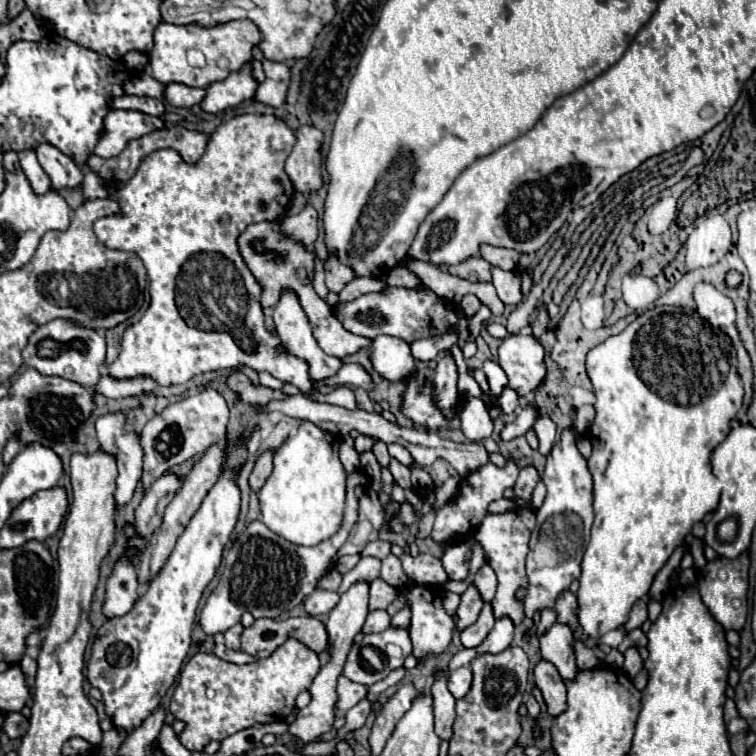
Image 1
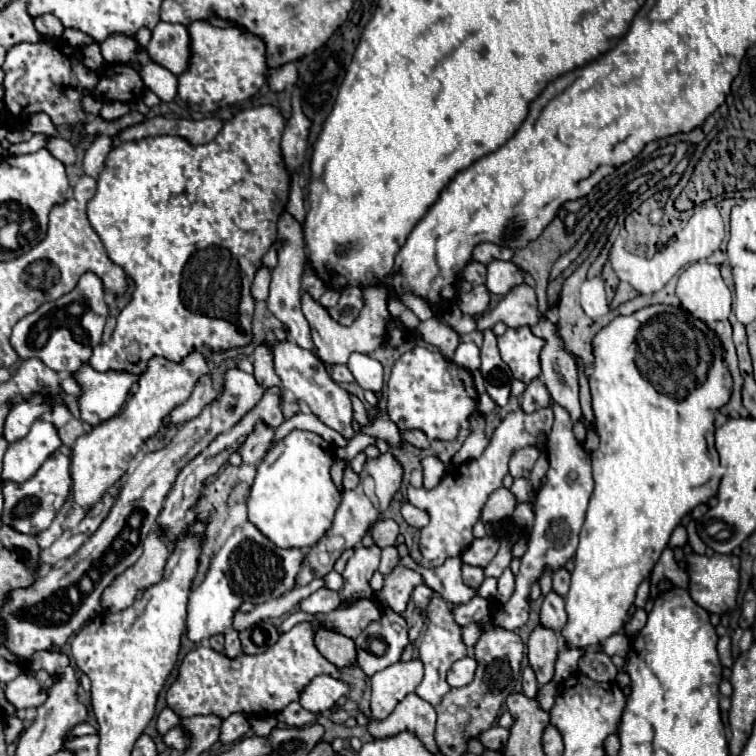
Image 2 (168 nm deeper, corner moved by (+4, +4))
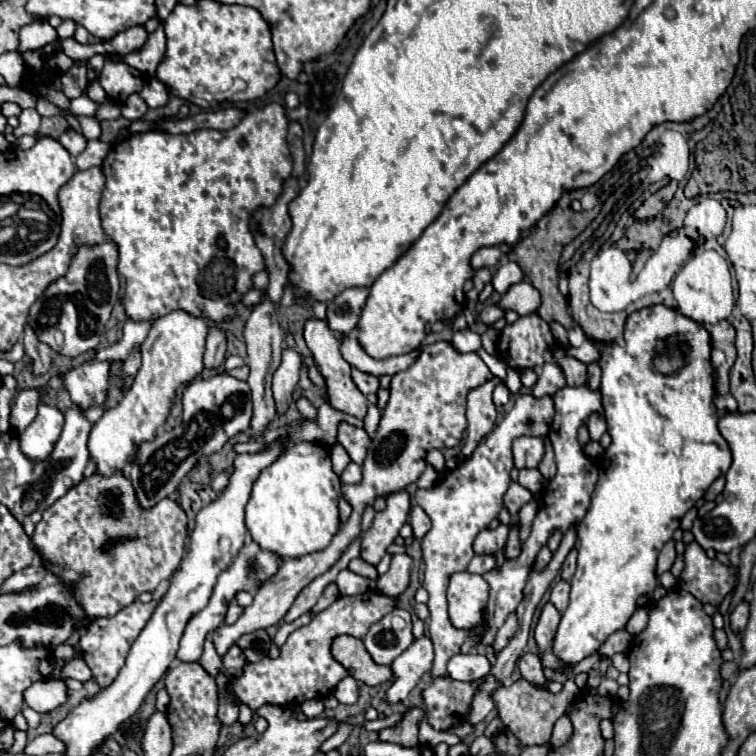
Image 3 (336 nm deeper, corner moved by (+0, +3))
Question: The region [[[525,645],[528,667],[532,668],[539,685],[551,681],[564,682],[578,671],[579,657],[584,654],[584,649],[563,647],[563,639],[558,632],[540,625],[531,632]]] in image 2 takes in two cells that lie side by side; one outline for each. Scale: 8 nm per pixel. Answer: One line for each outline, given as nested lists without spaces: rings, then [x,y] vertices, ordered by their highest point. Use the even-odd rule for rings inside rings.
[[[538,625],[525,645],[528,667],[532,668],[537,683],[545,685],[553,681],[557,655],[564,646],[560,634]]]
[[[563,647],[557,655],[555,664],[555,676],[553,681],[561,683],[573,672],[578,671],[579,657],[584,654],[584,649]]]

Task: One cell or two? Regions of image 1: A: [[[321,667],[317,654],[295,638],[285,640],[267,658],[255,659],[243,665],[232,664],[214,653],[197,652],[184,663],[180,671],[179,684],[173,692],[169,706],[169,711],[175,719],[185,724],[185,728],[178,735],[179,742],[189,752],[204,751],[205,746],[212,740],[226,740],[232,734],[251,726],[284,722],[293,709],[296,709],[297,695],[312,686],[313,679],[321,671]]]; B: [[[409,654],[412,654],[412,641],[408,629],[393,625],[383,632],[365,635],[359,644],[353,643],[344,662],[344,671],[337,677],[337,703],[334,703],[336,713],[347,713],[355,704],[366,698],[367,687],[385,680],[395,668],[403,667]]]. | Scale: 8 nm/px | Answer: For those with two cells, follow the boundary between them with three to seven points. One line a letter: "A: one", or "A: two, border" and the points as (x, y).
A: one
B: two, border (343, 672), (351, 680), (362, 683), (366, 687)

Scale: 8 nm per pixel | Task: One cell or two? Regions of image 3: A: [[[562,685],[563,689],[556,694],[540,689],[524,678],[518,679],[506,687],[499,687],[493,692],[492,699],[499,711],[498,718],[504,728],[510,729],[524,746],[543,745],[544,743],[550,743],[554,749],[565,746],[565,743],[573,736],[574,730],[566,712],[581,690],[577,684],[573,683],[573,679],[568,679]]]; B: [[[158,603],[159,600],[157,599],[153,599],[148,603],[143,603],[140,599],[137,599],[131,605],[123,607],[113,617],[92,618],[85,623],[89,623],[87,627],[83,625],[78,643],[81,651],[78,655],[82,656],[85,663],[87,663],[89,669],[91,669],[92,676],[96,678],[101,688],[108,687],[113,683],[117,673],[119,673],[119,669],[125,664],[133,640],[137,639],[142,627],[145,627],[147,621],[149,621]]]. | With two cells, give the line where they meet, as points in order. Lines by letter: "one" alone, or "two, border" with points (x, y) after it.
A: two, border (565, 714), (554, 723), (549, 737), (550, 742)
B: one

